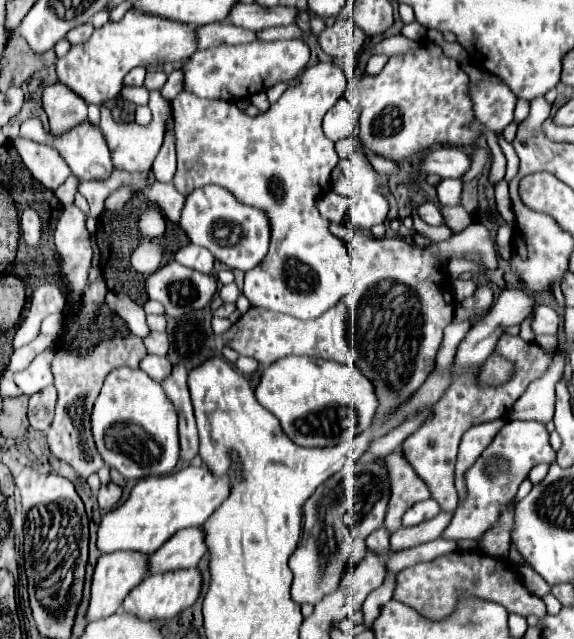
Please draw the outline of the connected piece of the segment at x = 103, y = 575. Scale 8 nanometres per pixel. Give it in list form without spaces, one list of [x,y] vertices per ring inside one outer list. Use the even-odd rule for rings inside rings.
[[[112,552],[112,554],[102,554],[96,562],[94,574],[92,574],[92,590],[90,590],[90,604],[88,604],[88,612],[86,612],[86,620],[94,622],[94,620],[102,620],[110,614],[114,614],[124,596],[136,586],[140,584],[140,580],[146,576],[146,558],[148,556],[136,556],[134,552]]]

